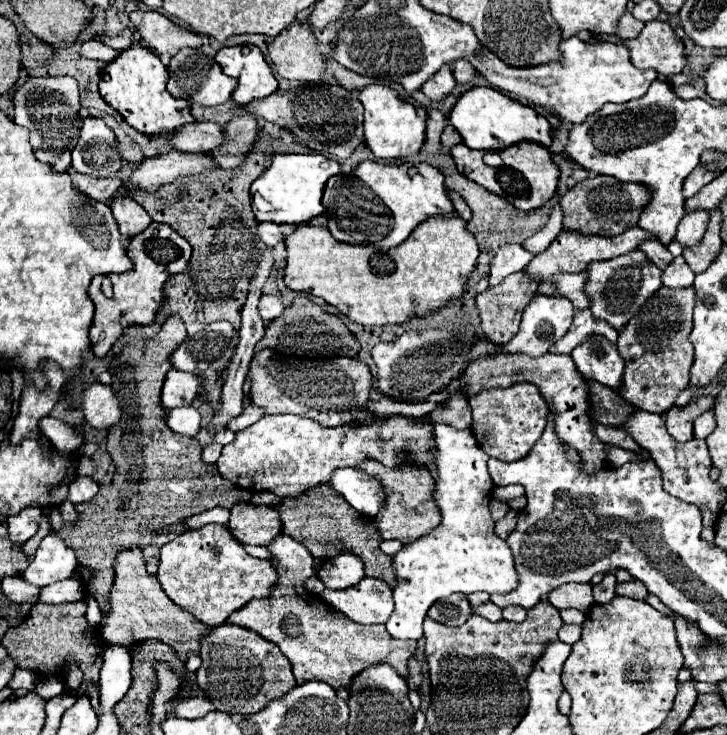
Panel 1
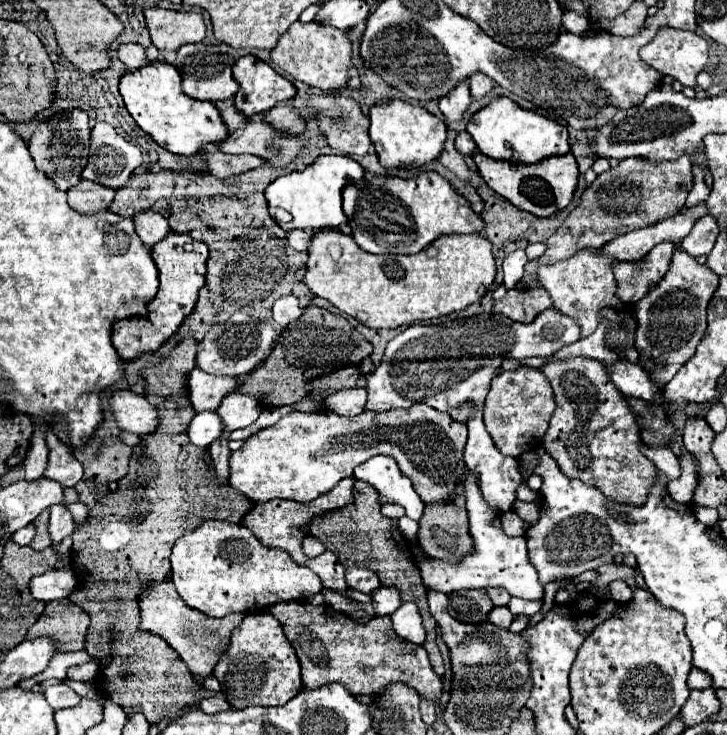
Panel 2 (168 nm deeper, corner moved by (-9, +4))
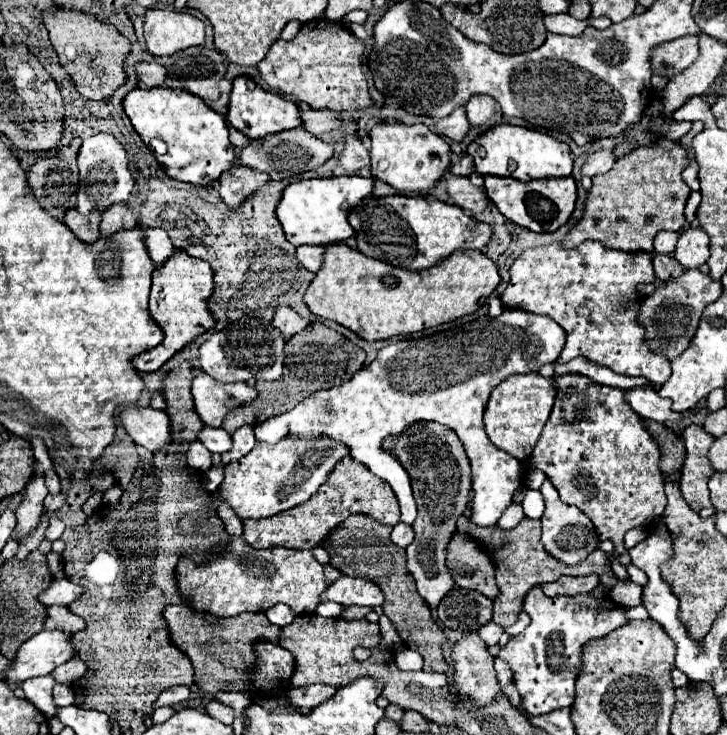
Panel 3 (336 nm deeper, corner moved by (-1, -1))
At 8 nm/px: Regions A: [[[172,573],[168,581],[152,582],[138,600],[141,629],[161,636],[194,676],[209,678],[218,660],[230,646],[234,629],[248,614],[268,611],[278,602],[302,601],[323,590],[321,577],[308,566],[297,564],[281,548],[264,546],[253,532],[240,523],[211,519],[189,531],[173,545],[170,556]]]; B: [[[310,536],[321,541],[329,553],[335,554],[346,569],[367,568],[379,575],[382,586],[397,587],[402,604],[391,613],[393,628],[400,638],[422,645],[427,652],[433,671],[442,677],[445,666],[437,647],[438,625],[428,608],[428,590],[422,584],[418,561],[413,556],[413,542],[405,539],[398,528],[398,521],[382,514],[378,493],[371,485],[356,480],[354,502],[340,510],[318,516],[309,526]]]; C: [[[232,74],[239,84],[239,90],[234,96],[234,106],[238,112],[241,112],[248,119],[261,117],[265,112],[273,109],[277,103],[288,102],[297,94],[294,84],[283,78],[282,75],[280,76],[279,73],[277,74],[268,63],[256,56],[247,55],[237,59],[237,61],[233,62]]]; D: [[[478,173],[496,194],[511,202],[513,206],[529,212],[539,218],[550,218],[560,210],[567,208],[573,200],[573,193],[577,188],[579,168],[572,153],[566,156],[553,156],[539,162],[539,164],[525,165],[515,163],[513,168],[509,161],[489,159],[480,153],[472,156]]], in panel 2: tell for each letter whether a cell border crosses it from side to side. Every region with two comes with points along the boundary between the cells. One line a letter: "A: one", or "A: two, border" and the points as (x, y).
A: two, border (169, 580), (178, 595), (190, 607), (207, 615), (222, 617), (234, 612), (247, 614)
B: two, border (402, 603), (411, 601), (416, 606), (422, 628), (425, 632), (423, 644)
C: one
D: one

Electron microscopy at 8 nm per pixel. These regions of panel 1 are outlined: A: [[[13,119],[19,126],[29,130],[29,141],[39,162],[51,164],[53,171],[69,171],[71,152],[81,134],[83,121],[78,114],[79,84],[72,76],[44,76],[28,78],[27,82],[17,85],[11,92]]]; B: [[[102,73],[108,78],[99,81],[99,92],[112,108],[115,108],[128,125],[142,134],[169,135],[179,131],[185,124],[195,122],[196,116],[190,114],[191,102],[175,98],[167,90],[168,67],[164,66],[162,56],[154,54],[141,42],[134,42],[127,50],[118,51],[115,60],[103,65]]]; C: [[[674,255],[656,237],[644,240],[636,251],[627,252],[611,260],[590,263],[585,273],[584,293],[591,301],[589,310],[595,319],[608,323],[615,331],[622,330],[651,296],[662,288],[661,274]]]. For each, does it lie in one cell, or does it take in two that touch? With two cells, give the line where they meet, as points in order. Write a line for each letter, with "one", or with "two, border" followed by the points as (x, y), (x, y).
A: one
B: one
C: two, border (638, 248), (657, 267), (662, 269)

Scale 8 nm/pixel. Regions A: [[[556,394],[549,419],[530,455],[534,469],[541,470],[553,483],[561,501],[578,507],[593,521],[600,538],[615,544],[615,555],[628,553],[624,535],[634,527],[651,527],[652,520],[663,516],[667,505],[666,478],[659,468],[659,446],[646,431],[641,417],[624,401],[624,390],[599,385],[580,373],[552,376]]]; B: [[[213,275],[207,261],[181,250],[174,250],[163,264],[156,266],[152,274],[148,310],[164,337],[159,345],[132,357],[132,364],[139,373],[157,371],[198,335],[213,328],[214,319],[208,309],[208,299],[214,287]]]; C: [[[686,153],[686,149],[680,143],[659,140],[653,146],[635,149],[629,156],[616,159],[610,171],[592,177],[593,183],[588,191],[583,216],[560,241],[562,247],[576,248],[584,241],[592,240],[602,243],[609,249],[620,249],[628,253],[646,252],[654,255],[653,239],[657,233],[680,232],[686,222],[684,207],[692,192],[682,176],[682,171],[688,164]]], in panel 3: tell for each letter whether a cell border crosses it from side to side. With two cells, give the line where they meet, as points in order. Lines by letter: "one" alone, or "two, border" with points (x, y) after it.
A: one
B: one
C: one

